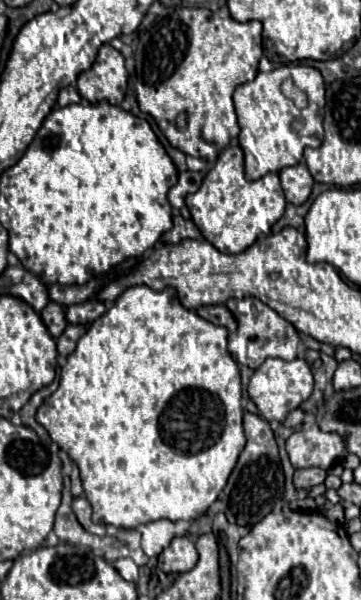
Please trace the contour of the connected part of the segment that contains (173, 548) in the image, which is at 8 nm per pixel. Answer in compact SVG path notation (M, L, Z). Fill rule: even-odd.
M178 536L170 546L158 556L158 568L166 574L182 574L198 562L198 552L188 536Z

